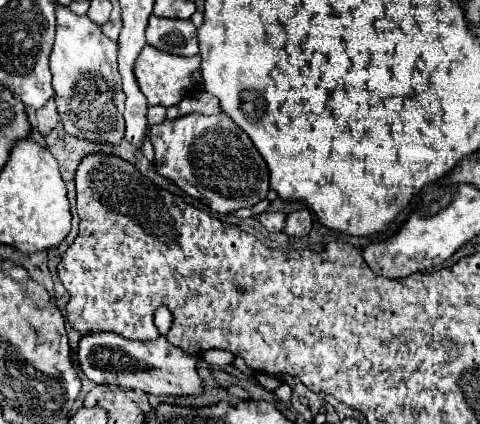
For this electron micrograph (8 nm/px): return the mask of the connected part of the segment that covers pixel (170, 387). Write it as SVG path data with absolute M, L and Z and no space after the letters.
M91 333L79 341L79 365L95 383L141 389L161 397L205 395L205 383L197 373L197 357L171 345L163 335L155 341L129 341L115 333Z

